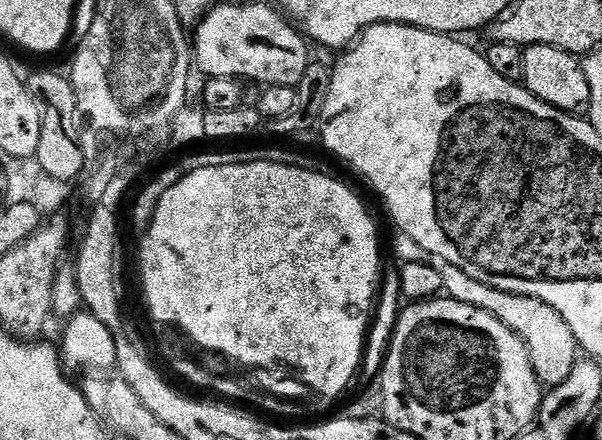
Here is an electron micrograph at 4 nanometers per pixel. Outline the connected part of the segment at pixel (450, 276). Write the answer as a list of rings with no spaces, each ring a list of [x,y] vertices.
[[[444,265],[442,271],[446,297],[461,300],[461,304],[473,304],[473,308],[481,308],[497,316],[501,324],[509,327],[526,344],[535,375],[544,387],[556,386],[569,377],[569,372],[573,372],[575,367],[580,349],[569,324],[561,320],[561,312],[557,312],[557,308],[549,308],[549,304],[536,302],[529,296],[517,296],[489,288],[489,284],[481,284],[481,280],[473,280],[473,276],[465,276],[461,268]]]

